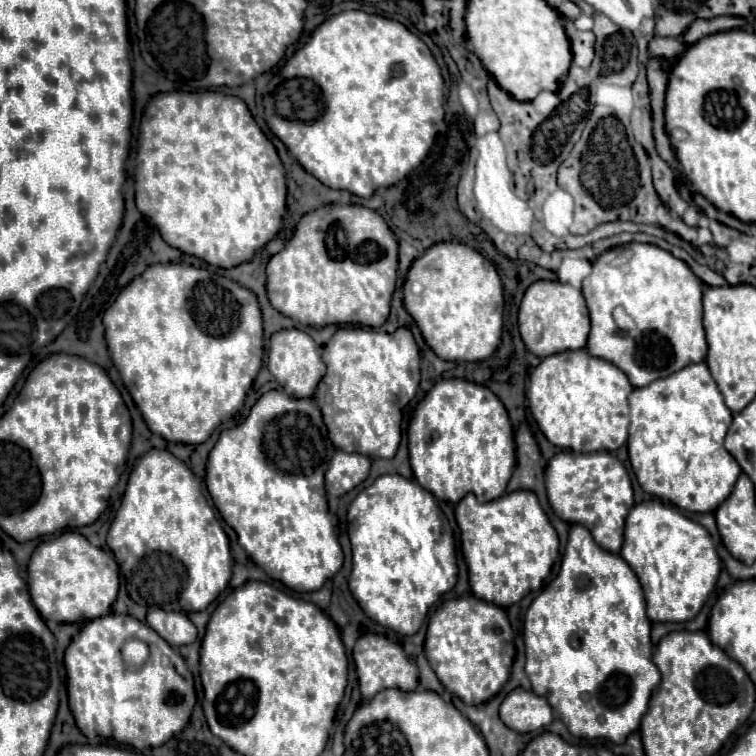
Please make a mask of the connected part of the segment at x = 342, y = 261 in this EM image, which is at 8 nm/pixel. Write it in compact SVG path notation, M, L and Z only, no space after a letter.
M325 205L297 223L293 237L267 263L267 295L271 305L297 323L325 327L361 323L381 327L389 315L389 301L397 279L397 239L383 217L363 205Z

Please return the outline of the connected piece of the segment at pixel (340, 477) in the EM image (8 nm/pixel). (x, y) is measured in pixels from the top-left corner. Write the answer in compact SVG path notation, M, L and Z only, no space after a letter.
M335 451L329 461L329 469L325 473L325 487L331 495L345 495L361 481L367 479L371 467L371 459L361 453Z

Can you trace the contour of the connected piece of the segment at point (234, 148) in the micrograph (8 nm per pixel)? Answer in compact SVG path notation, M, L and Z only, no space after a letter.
M169 91L169 93L157 93L151 97L143 117L141 117L141 129L139 129L139 143L141 149L137 149L137 173L135 173L135 203L137 209L149 217L155 227L159 229L161 237L165 237L165 241L177 249L181 249L183 253L195 255L211 265L217 267L233 267L239 265L243 261L249 261L255 251L259 247L263 247L267 241L271 241L283 223L283 215L285 215L285 195L287 195L287 187L285 187L285 169L281 165L281 159L277 155L275 145L265 137L265 133L261 131L261 127L255 123L255 119L251 117L247 105L243 99L235 97L235 95L225 95L219 91L199 91L199 93L187 93L187 91Z

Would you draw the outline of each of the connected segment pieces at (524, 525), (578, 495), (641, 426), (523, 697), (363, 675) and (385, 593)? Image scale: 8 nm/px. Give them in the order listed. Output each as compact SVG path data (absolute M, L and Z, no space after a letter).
M513 491L499 499L479 503L467 493L455 507L461 531L461 551L469 569L469 585L475 597L509 607L529 591L541 587L559 553L559 539L533 491Z
M561 451L549 461L545 469L545 489L557 517L567 523L585 525L601 549L619 553L623 543L625 517L633 507L633 489L623 463L615 455L603 451Z
M707 363L687 365L669 377L633 389L629 403L627 451L643 491L691 513L715 511L733 491L741 467L723 447L725 433L731 425L731 411Z
M523 687L513 689L503 699L499 715L501 721L517 733L537 731L553 721L549 703L543 697L537 697L533 691L525 691Z
M375 633L361 635L355 643L353 659L355 659L355 667L357 667L357 677L359 677L359 689L365 699L373 697L375 693L379 693L381 689L387 689L387 687L397 687L397 689L405 689L405 691L417 689L417 665L411 663L411 659L407 657L407 653L403 651L401 645L393 643L391 639L387 639L383 635L375 635Z
M381 475L371 487L363 489L349 507L349 539L353 549L353 571L349 589L367 617L383 627L395 629L401 635L419 631L429 607L457 583L455 539L449 521L437 507L433 495L419 483L407 481L401 475Z

